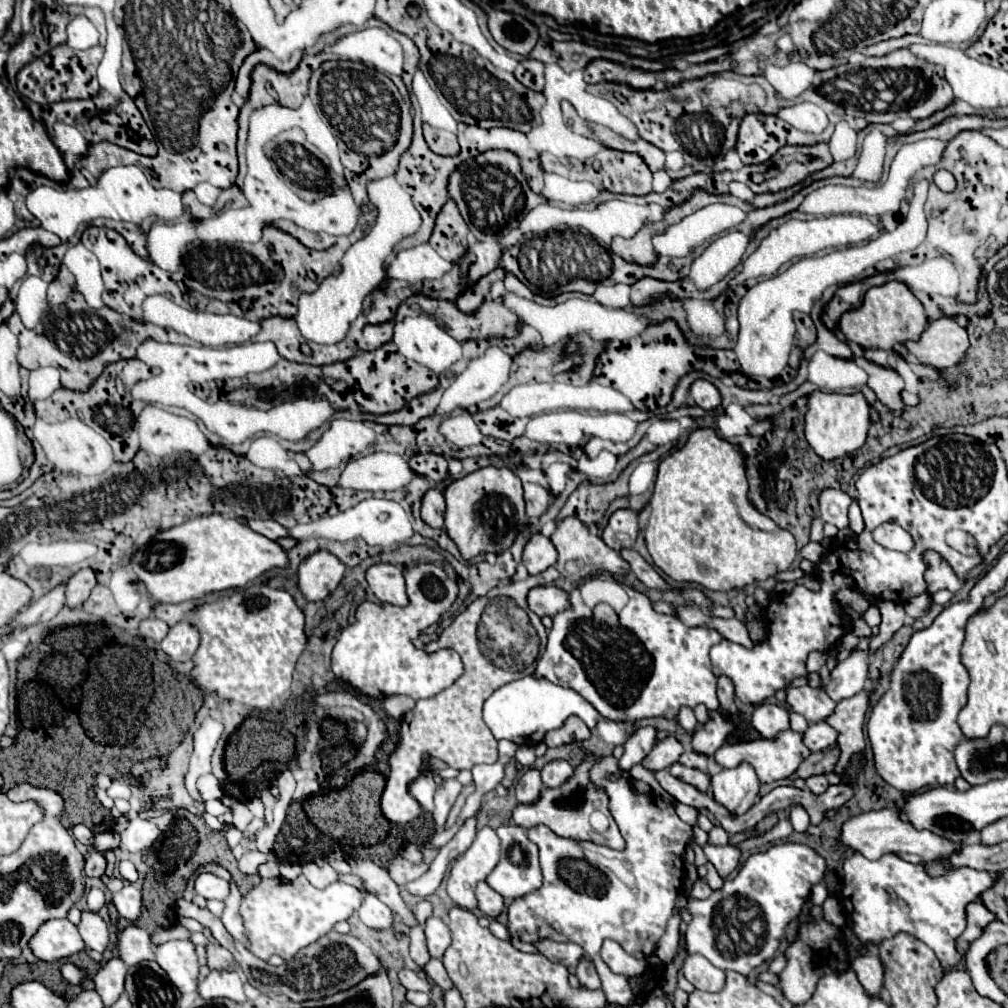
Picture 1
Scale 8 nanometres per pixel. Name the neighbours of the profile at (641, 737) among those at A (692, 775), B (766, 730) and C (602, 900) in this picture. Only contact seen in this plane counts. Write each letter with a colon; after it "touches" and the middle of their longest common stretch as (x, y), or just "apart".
A: apart
B: apart
C: touches (620, 767)

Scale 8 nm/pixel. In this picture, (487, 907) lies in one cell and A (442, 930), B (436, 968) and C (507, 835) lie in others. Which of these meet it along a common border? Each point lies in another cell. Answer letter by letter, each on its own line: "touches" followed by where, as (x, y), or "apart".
A: apart
B: apart
C: touches (495, 890)

